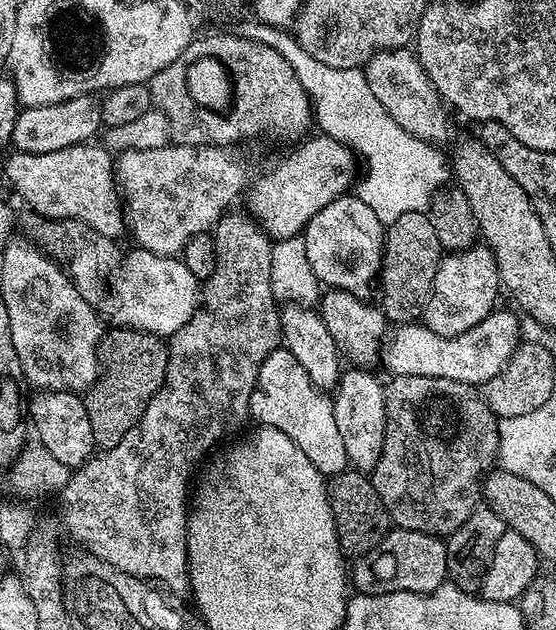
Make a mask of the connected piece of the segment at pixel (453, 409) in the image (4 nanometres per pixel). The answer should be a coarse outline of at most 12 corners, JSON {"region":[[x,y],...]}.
{"region":[[392,376],[369,476],[392,526],[450,538],[499,422],[457,379]]}

